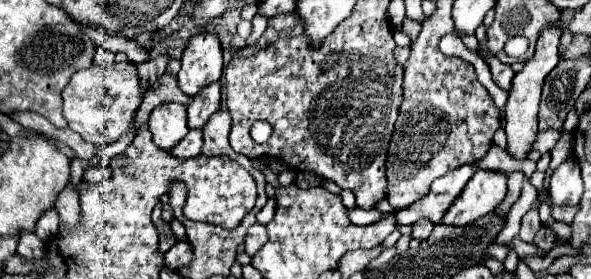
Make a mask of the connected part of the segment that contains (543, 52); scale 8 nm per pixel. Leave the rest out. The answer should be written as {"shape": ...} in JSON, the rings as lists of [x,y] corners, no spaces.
{"shape":[[[560,22],[552,24],[552,28],[544,28],[544,32],[540,32],[540,40],[536,42],[536,52],[534,52],[532,60],[526,60],[524,68],[520,72],[516,72],[516,76],[512,80],[512,88],[510,88],[510,96],[508,96],[506,112],[504,112],[504,130],[508,136],[506,150],[516,160],[524,160],[528,156],[528,152],[532,150],[532,144],[536,142],[536,134],[538,134],[536,114],[538,114],[538,106],[540,106],[540,94],[542,94],[544,78],[560,60],[560,56],[558,56],[560,36],[562,36]]]}

